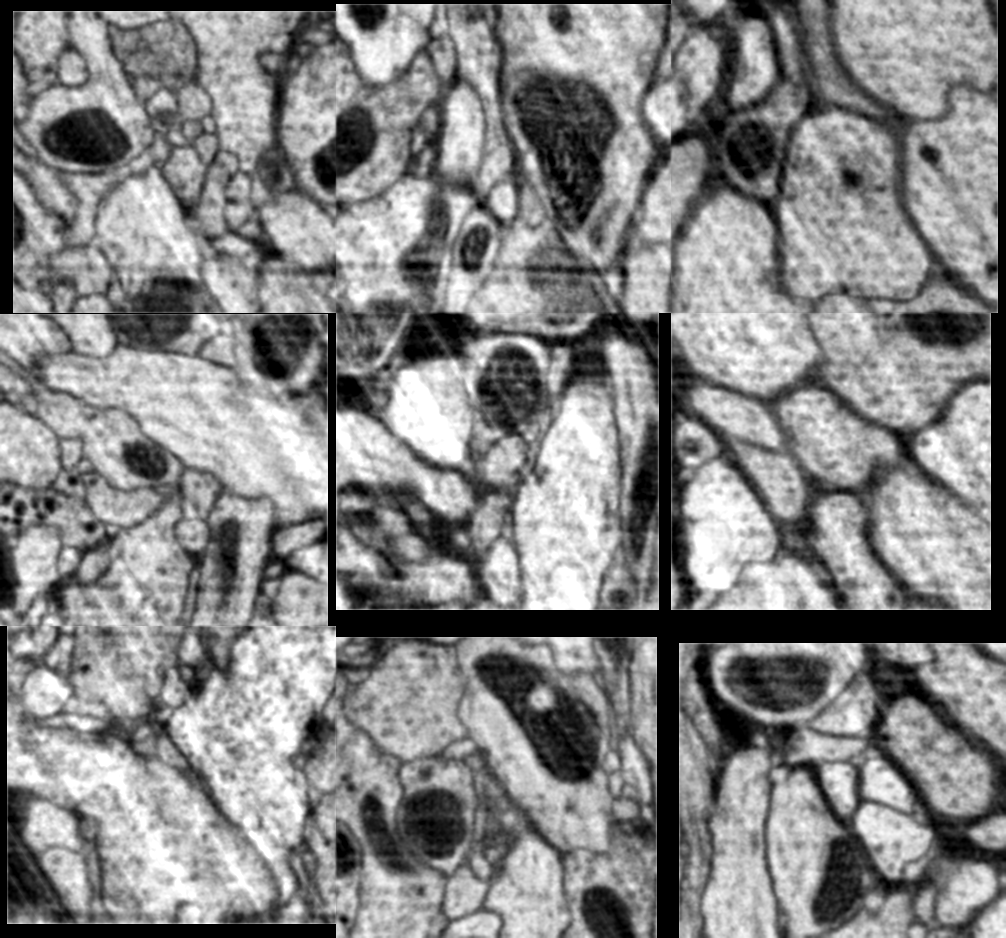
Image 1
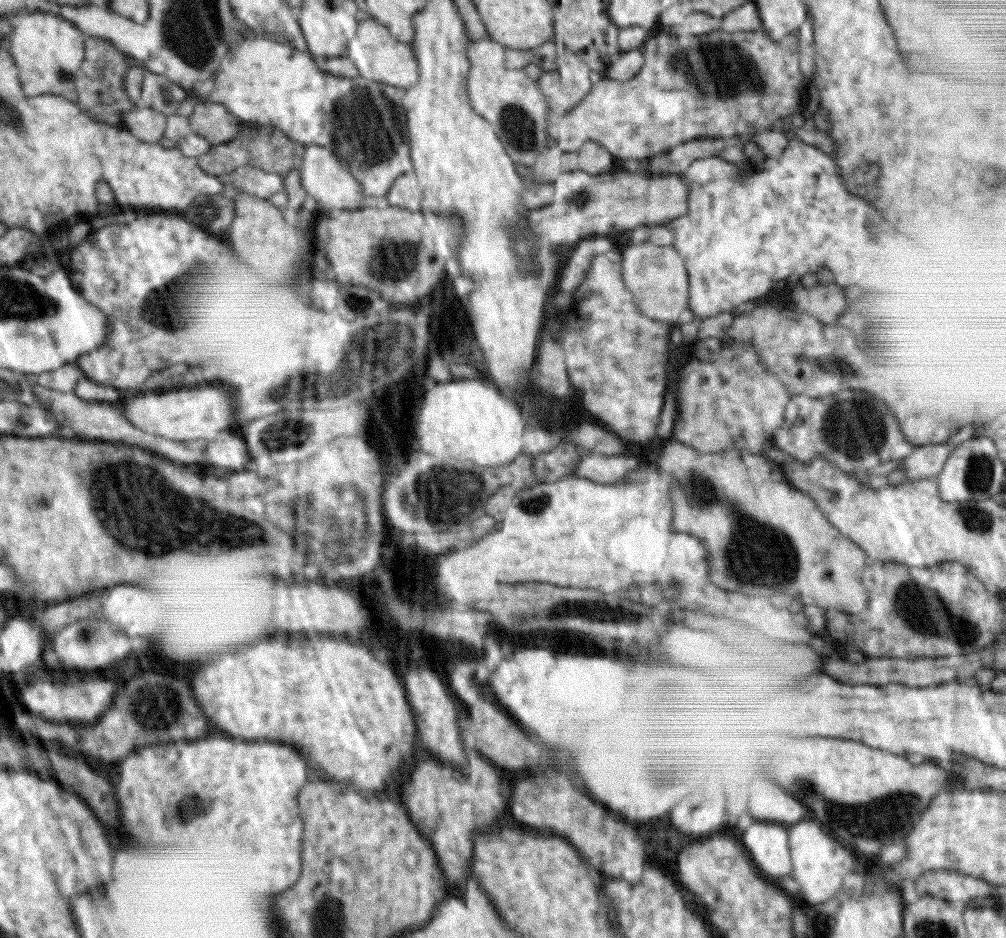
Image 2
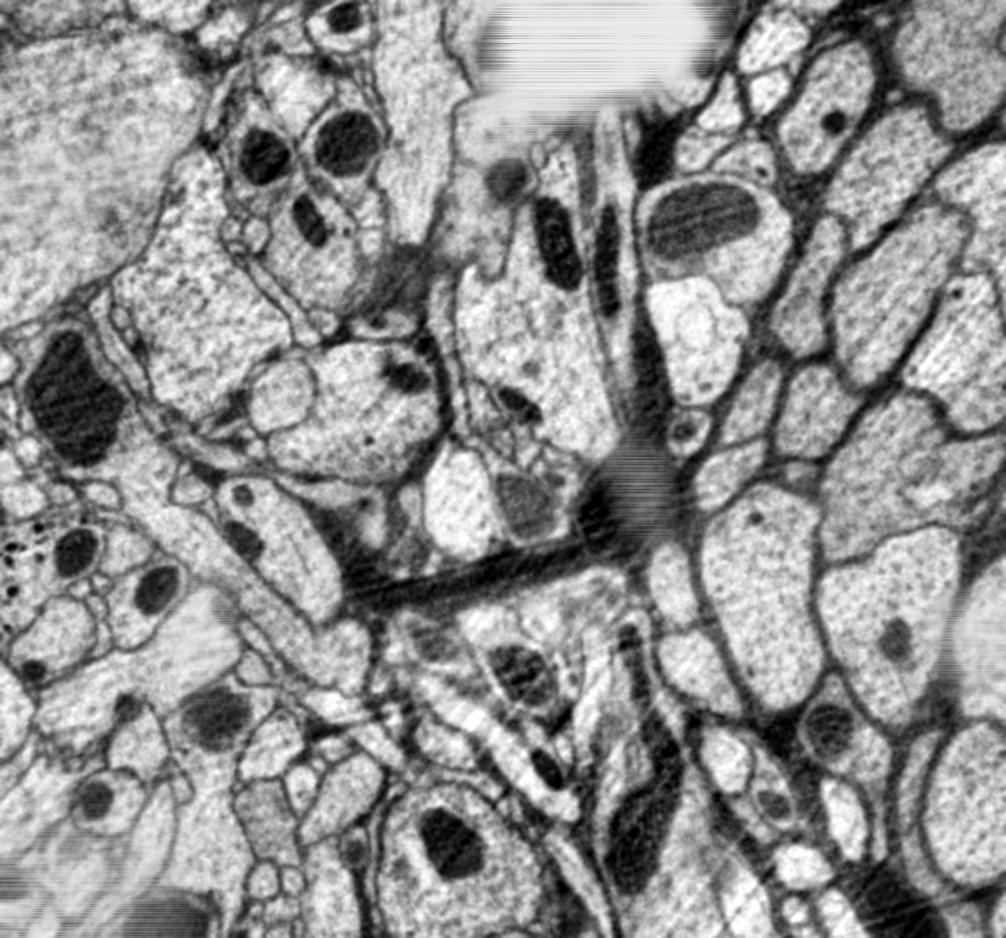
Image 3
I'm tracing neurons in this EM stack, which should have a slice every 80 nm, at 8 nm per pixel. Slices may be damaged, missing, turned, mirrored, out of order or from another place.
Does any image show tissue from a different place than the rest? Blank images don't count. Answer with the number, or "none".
none

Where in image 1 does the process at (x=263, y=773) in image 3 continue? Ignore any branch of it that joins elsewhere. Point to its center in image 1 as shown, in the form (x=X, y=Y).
(x=235, y=289)

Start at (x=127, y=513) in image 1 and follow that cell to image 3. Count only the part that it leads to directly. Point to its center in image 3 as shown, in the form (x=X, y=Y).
(x=127, y=549)

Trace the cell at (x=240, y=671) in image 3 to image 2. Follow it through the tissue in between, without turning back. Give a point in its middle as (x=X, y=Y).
(x=406, y=193)

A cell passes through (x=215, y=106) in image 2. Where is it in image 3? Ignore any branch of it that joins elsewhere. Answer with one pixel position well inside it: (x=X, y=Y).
(x=262, y=884)

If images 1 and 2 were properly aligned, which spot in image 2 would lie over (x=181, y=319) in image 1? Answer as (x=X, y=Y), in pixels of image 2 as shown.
(x=379, y=158)

